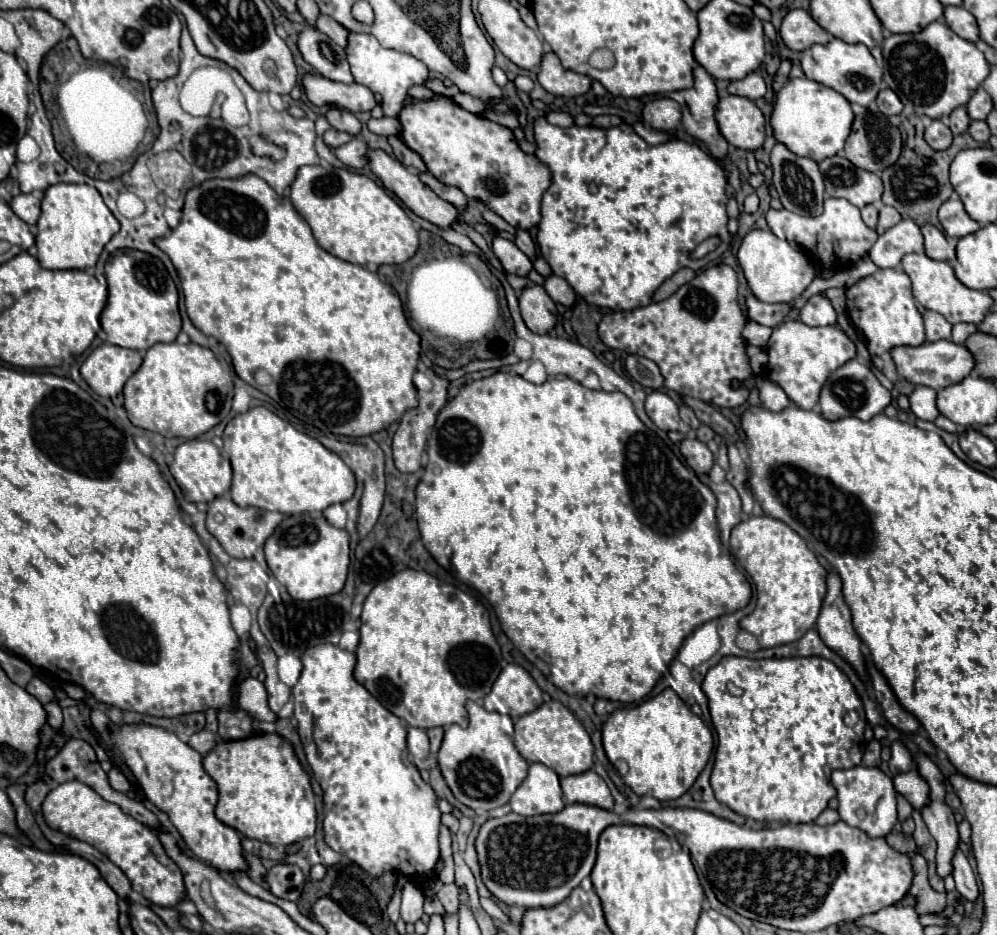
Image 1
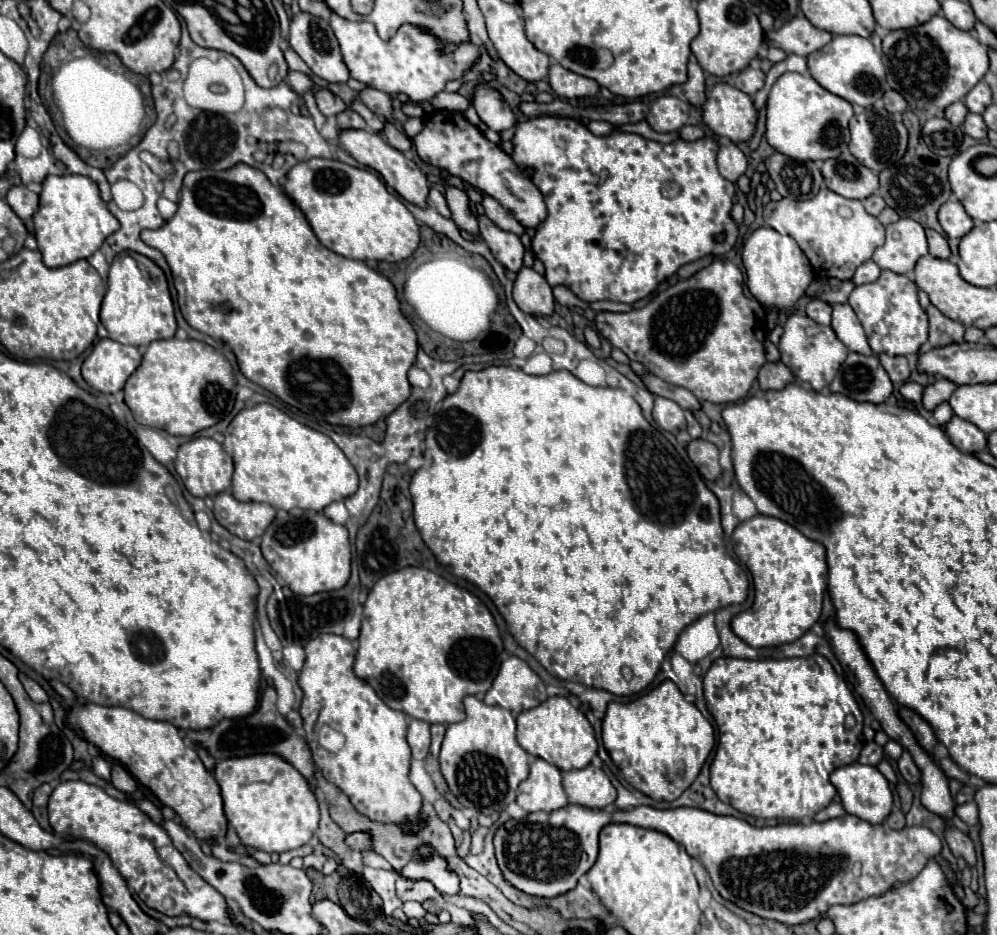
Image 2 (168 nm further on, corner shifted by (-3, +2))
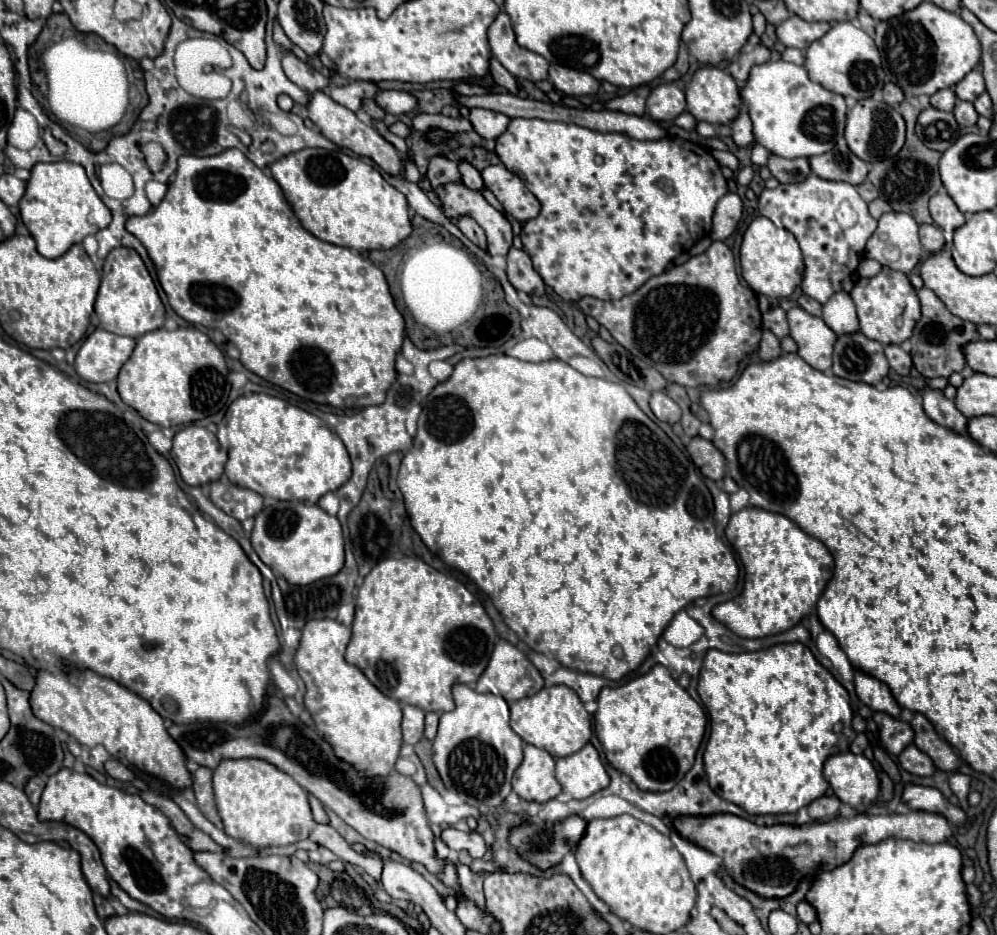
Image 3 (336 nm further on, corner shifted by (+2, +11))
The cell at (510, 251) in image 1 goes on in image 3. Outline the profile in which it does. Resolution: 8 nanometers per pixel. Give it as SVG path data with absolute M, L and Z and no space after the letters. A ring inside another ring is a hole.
M445 183L439 185L435 193L441 201L441 211L445 217L461 219L463 215L469 215L483 227L487 235L489 255L507 255L513 243L511 225L503 213L485 201L481 191L473 191L463 183Z

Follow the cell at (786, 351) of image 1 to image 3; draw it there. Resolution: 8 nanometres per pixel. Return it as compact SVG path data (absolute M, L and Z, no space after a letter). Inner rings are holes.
M801 307L787 311L791 337L799 345L799 355L815 369L831 369L831 353L837 335L825 325L821 317L813 317Z

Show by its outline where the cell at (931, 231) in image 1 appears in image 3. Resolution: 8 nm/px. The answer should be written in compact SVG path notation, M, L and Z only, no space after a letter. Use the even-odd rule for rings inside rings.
M921 225L919 227L919 239L921 239L923 249L929 251L929 253L937 253L945 245L943 231L937 225Z

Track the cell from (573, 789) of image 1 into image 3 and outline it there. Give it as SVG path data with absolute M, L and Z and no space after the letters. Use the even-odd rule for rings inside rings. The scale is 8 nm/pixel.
M591 743L573 755L557 759L555 777L573 799L587 799L609 785L609 775Z

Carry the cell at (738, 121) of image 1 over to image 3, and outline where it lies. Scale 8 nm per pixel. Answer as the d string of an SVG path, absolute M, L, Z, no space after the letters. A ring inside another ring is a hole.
M705 65L697 69L685 87L687 95L687 111L697 121L707 123L731 123L737 117L741 107L739 87L735 79L719 69Z

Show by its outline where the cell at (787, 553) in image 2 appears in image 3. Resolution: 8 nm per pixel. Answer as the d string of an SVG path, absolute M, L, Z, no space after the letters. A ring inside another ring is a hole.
M745 507L741 511L733 513L731 521L725 529L725 535L727 535L729 543L733 545L733 549L739 553L739 559L743 563L745 587L743 587L743 593L739 597L715 605L713 607L713 617L719 623L727 625L739 637L749 637L749 639L751 637L775 635L775 633L787 631L787 629L795 627L797 623L801 623L813 611L815 603L819 601L827 583L833 577L833 573L831 573L833 557L827 551L827 547L819 539L803 533L787 517L783 517L779 513L759 509L759 507Z

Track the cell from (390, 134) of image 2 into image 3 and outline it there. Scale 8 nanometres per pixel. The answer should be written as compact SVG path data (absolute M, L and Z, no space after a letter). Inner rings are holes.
M363 99L363 109L373 119L383 119L385 117L385 111L375 103L375 99Z

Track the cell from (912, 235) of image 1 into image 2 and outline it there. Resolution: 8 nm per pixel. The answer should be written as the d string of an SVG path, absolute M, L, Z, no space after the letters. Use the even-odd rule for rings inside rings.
M900 218L886 226L886 242L874 250L872 260L882 270L908 274L924 254L928 254L924 228L912 218Z

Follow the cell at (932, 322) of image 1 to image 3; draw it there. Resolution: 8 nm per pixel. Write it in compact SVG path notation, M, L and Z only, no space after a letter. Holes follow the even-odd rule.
M923 287L917 291L917 295L921 301L921 319L917 321L913 329L913 337L911 337L911 359L913 359L915 369L925 379L949 377L951 373L961 373L967 367L963 347L971 341L981 339L977 333L977 327L969 321L955 317L931 289Z

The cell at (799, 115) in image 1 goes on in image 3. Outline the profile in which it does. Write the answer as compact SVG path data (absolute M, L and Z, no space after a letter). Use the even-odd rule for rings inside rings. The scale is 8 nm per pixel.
M783 59L755 65L741 89L741 101L749 109L755 141L773 155L787 159L823 155L843 137L847 113L845 99L819 83L813 83L807 77L805 67Z

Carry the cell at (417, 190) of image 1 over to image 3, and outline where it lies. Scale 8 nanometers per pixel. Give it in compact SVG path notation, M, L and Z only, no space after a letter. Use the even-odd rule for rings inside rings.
M315 91L309 95L309 103L307 103L307 111L309 111L309 119L319 127L319 131L335 145L339 147L345 147L345 149L351 149L353 153L357 155L363 155L363 157L369 157L373 159L383 171L387 171L389 175L399 175L401 173L401 167L403 167L403 161L399 157L399 153L395 151L395 147L385 141L371 125L363 123L357 119L357 115L353 111L349 111L347 107L335 103L325 91Z

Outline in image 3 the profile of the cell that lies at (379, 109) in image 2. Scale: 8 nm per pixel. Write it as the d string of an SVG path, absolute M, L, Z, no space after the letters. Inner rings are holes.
M381 91L379 97L375 97L381 109L385 109L391 115L403 115L411 113L417 107L417 99L407 91Z

